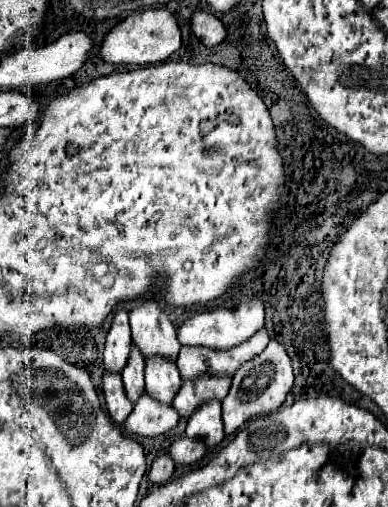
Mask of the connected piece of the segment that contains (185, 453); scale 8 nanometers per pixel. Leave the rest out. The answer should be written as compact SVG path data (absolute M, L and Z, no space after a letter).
M182 437L178 441L174 441L168 449L168 455L172 457L172 461L176 465L194 465L200 461L200 457L204 455L206 447L204 443L198 443L198 441L192 441L188 437Z

